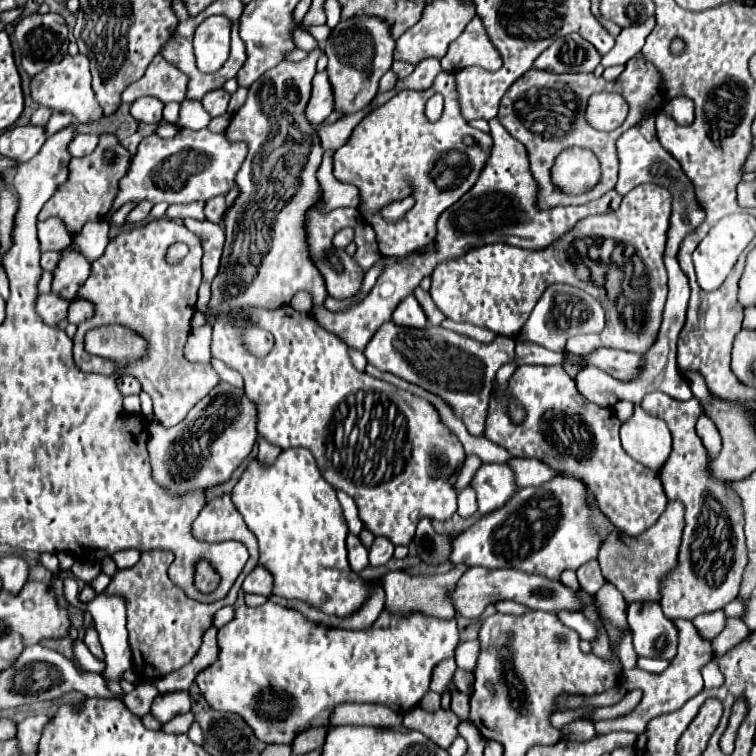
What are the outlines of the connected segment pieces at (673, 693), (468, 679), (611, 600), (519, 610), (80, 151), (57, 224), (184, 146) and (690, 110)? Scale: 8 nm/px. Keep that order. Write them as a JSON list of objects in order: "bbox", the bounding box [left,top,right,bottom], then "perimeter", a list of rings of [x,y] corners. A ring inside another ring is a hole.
[{"bbox":[594,620,714,735],"perimeter":[[[674,620],[676,628],[678,628],[678,654],[676,658],[670,662],[670,666],[660,672],[660,674],[650,674],[644,670],[628,670],[623,672],[622,683],[628,691],[640,689],[644,692],[642,702],[636,706],[636,710],[632,710],[628,716],[624,718],[615,718],[600,720],[600,724],[594,724],[596,735],[603,735],[615,731],[627,731],[641,734],[645,731],[648,722],[660,716],[660,714],[668,714],[668,712],[676,712],[680,710],[690,698],[694,698],[702,688],[704,688],[704,680],[702,680],[702,666],[706,666],[712,658],[714,658],[714,650],[712,650],[712,642],[702,638],[696,630],[696,626],[688,620]]]},{"bbox":[454,670,474,694],"perimeter":[[[456,670],[454,674],[454,686],[464,692],[464,694],[470,694],[472,692],[472,684],[474,684],[474,674],[468,672],[468,670]]]},{"bbox":[596,582,628,628],"perimeter":[[[606,582],[602,586],[602,590],[596,594],[596,598],[602,602],[602,610],[604,610],[602,614],[606,618],[610,618],[610,622],[614,626],[618,626],[618,628],[628,626],[626,614],[627,603],[622,594],[610,582]]]},{"bbox":[494,600,530,614],"perimeter":[[[504,600],[504,602],[496,602],[494,606],[496,606],[498,612],[504,612],[504,614],[524,614],[524,612],[530,612],[528,608],[520,606],[520,604],[516,604],[516,602],[508,602],[508,600]]]},{"bbox":[68,134,98,156],"perimeter":[[[78,134],[78,136],[70,142],[68,150],[70,150],[70,154],[72,154],[72,156],[86,156],[86,154],[94,152],[94,148],[96,148],[96,146],[98,146],[98,136]]]},{"bbox":[38,218,72,252],"perimeter":[[[48,218],[44,222],[38,222],[38,240],[40,240],[42,252],[46,250],[62,252],[72,244],[72,234],[68,234],[60,218]]]},{"bbox":[110,128,248,214],"perimeter":[[[180,128],[174,138],[160,138],[158,134],[152,134],[138,144],[138,154],[134,156],[128,174],[120,180],[120,192],[110,214],[126,202],[138,204],[142,200],[150,200],[154,204],[186,204],[226,196],[234,186],[236,172],[240,170],[246,154],[248,144],[228,142],[226,134],[216,134],[210,130]]]},{"bbox":[658,96,694,124],"perimeter":[[[674,96],[658,110],[672,116],[678,124],[690,124],[694,120],[694,102],[688,96]]]}]

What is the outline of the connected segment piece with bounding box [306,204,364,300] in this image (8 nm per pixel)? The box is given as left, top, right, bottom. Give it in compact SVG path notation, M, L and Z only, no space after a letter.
M316 204L310 212L308 212L308 244L310 244L310 254L312 260L316 264L316 268L322 272L324 280L326 280L326 288L328 294L336 300L346 300L358 294L362 280L364 280L364 270L354 262L354 258L350 254L346 254L344 250L338 250L332 246L332 236L334 236L334 224L358 224L360 222L360 214L354 208L336 208L330 214L320 214L318 210L320 204Z

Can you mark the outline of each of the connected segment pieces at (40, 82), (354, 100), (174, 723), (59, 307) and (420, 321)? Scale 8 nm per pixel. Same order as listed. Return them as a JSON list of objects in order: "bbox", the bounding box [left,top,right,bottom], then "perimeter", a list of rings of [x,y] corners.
[{"bbox":[30,54,102,124],"perimeter":[[[84,54],[66,56],[58,64],[52,64],[48,68],[44,68],[40,74],[36,74],[32,78],[32,82],[30,82],[32,100],[42,104],[42,106],[48,106],[52,110],[58,110],[58,112],[70,112],[80,124],[100,120],[102,110],[96,102],[90,80],[92,80],[90,78],[90,60]]]},{"bbox":[324,18,396,114],"perimeter":[[[348,18],[348,20],[340,20],[332,28],[324,52],[328,52],[326,70],[334,88],[336,110],[350,114],[362,110],[374,100],[374,96],[378,94],[380,78],[392,66],[394,48],[396,44],[390,34],[390,26],[380,18]]]},{"bbox":[162,712,194,734],"perimeter":[[[190,712],[190,714],[180,714],[178,718],[172,718],[168,724],[164,724],[162,726],[162,730],[164,732],[168,732],[168,734],[182,734],[182,732],[188,732],[188,728],[190,728],[190,724],[194,722],[194,714]]]},{"bbox":[36,292,68,326],"perimeter":[[[50,292],[50,294],[42,294],[38,298],[38,304],[36,304],[36,312],[40,314],[40,318],[50,324],[50,326],[58,326],[60,320],[66,318],[68,314],[68,300]]]},{"bbox":[392,294,426,328],"perimeter":[[[412,294],[408,298],[404,298],[400,302],[400,306],[396,306],[392,320],[400,326],[410,326],[410,328],[424,328],[426,326],[426,314]]]}]

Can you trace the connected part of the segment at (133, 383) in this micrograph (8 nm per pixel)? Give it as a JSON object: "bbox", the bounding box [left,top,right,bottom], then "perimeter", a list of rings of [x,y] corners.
{"bbox":[120,376,142,396],"perimeter":[[[124,376],[124,378],[120,380],[120,390],[122,390],[124,396],[128,396],[128,394],[140,394],[140,392],[142,392],[142,386],[140,386],[140,382],[138,382],[136,378]]]}

